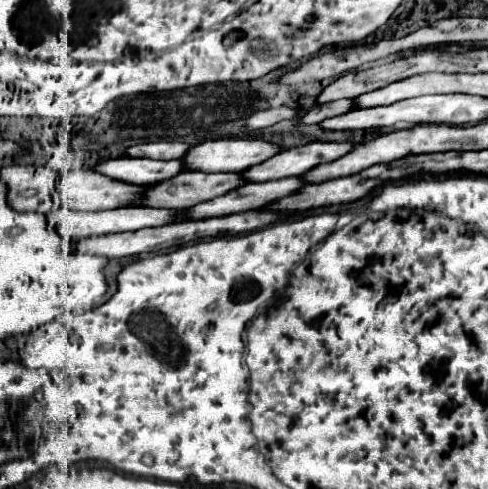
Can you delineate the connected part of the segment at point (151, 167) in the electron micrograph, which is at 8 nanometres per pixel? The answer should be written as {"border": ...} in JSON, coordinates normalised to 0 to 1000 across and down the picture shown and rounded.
{"border":[[[236,323],[203,331],[195,348],[236,368],[252,368],[281,380],[309,380],[379,352],[379,335],[375,327],[330,331],[305,323]]]}

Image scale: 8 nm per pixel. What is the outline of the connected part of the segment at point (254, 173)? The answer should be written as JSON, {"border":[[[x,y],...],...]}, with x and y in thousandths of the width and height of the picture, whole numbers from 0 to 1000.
{"border":[[[633,290],[625,299],[605,299],[572,311],[568,319],[543,327],[539,335],[514,339],[498,352],[510,372],[547,372],[588,360],[617,360],[654,335],[670,335],[732,303],[727,290]]]}

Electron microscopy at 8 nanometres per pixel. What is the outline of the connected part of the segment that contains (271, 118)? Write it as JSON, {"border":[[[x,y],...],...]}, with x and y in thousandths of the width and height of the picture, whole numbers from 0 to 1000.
{"border":[[[576,217],[576,221],[551,221],[551,225],[539,225],[539,229],[527,229],[518,237],[506,241],[506,258],[518,262],[518,266],[535,266],[535,262],[547,262],[547,258],[559,258],[568,249],[580,249],[580,245],[596,245],[605,241],[609,229],[588,221],[588,217]]]}

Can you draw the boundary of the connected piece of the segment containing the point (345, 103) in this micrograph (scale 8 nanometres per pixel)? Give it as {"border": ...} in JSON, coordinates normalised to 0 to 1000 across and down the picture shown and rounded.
{"border":[[[686,204],[686,209],[666,209],[666,213],[654,213],[645,217],[641,225],[625,229],[613,237],[613,249],[621,254],[654,254],[670,241],[682,241],[682,237],[699,237],[703,229],[719,229],[732,221],[732,209],[727,204]]]}

